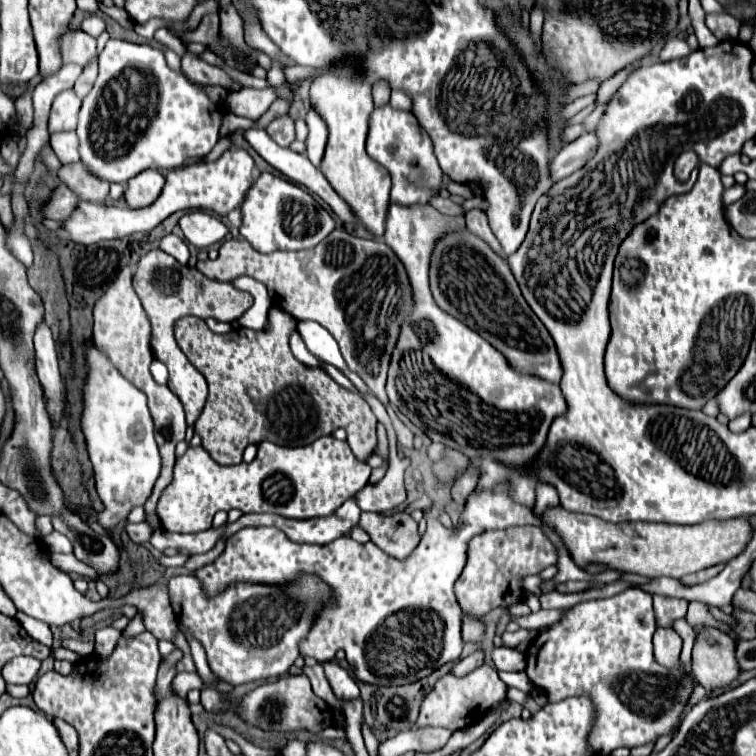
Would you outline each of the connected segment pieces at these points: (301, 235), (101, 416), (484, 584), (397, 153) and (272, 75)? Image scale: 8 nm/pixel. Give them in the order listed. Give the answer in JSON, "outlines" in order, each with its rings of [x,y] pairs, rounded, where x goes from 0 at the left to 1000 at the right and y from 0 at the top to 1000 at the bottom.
{"outlines":[[[[345,229],[335,239],[319,269],[319,284],[319,311],[345,335],[358,335],[369,329],[411,329],[443,303],[443,292],[438,290],[438,284],[427,274],[422,274],[403,250],[358,229]]],[[[120,456],[112,464],[115,501],[110,512],[107,570],[123,615],[126,644],[139,668],[134,694],[152,697],[168,684],[173,671],[192,668],[213,623],[213,604],[202,581],[202,554],[194,541],[194,522],[173,509],[149,485],[142,470]]],[[[671,697],[665,702],[644,702],[631,708],[620,718],[620,737],[610,763],[602,771],[602,787],[610,806],[628,816],[644,813],[655,803],[673,806],[673,776],[687,776],[692,763],[710,761],[726,747],[734,747],[739,737],[737,721],[729,718],[713,697]]],[[[515,139],[501,142],[491,152],[488,179],[485,179],[485,202],[493,213],[507,218],[520,239],[517,266],[533,274],[544,271],[567,271],[583,250],[586,226],[575,210],[571,187],[557,165],[549,160],[549,152],[541,147],[525,147]]],[[[364,81],[364,83],[361,83],[361,91],[353,97],[353,107],[364,115],[377,112],[380,106],[376,99],[376,87]]]]}

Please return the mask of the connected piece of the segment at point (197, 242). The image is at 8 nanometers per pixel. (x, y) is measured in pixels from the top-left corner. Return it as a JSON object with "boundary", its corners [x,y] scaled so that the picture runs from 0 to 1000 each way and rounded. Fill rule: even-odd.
{"boundary":[[[250,279],[237,290],[237,300],[242,303],[245,316],[261,329],[271,329],[303,308],[303,303],[282,284],[271,279]]]}

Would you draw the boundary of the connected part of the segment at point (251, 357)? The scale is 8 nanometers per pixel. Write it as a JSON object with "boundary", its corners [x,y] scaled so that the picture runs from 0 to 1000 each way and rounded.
{"boundary":[[[358,406],[356,425],[356,438],[321,433],[298,443],[279,440],[263,419],[239,419],[231,425],[237,462],[269,493],[276,509],[271,541],[258,557],[258,573],[266,575],[269,594],[290,615],[313,615],[332,586],[358,583],[377,591],[396,591],[454,565],[467,602],[483,610],[499,589],[499,552],[491,538],[478,522],[443,507],[427,488],[406,485],[388,472],[382,440],[390,438],[390,422],[382,414]]]}

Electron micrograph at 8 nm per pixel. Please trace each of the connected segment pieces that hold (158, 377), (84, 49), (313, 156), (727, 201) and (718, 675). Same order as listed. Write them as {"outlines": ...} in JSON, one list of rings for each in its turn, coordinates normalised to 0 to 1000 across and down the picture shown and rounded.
{"outlines":[[[[202,478],[200,480],[200,493],[202,493],[202,501],[210,507],[210,509],[218,509],[221,507],[221,485],[213,480],[213,478]]],[[[94,38],[94,44],[83,46],[78,52],[78,65],[81,65],[83,86],[102,83],[107,89],[115,89],[128,75],[126,49],[115,46],[107,38]]],[[[409,144],[406,149],[406,168],[409,168],[409,181],[406,181],[406,208],[411,216],[422,218],[427,210],[430,189],[433,189],[433,165],[425,157],[425,152],[417,144]]],[[[974,242],[964,250],[959,250],[956,255],[958,272],[963,272],[978,265],[987,255],[985,245]]],[[[930,829],[919,843],[914,880],[919,898],[935,914],[964,906],[978,893],[978,880],[972,880],[972,845],[954,832]]]]}

